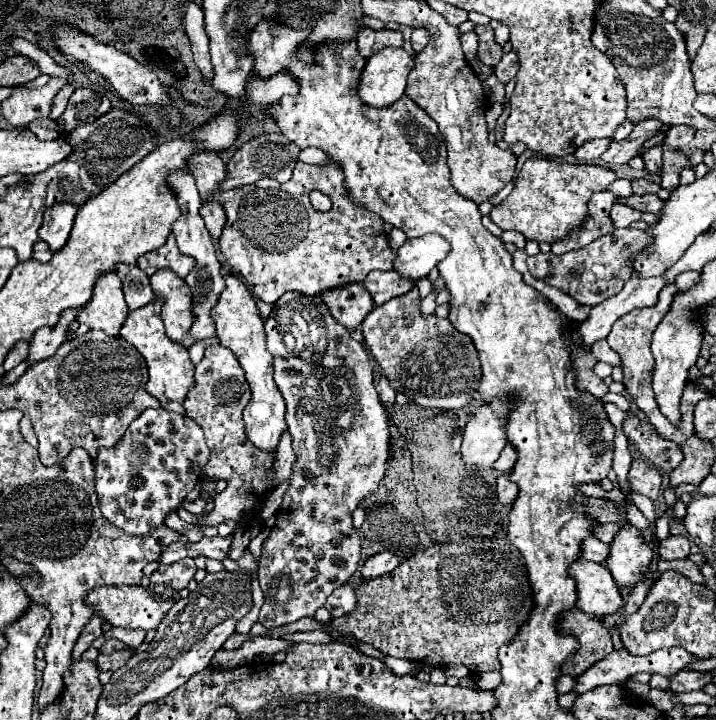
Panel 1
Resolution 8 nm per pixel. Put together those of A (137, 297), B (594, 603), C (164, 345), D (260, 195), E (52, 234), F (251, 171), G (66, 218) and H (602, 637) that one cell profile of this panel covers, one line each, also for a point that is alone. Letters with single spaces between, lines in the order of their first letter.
A
B
C
D
E G
F
H

